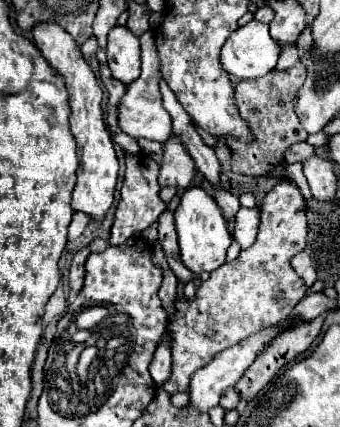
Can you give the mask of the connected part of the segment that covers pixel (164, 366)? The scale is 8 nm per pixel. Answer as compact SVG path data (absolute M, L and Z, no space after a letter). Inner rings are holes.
M160 340L160 346L154 354L154 360L149 366L149 372L157 387L167 381L171 376L171 352L168 350L168 342Z

